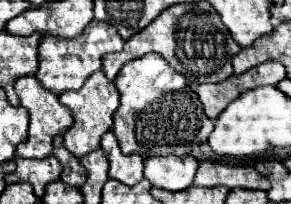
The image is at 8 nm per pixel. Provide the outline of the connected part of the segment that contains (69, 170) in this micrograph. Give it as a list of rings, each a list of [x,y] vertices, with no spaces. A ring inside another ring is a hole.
[[[60,135],[54,137],[54,151],[52,151],[52,155],[62,163],[62,175],[60,175],[60,179],[66,185],[72,185],[72,187],[84,185],[84,181],[86,181],[86,169],[80,165],[80,161],[72,153],[68,153],[68,149],[66,149],[66,145],[64,145],[64,141],[62,141]]]

